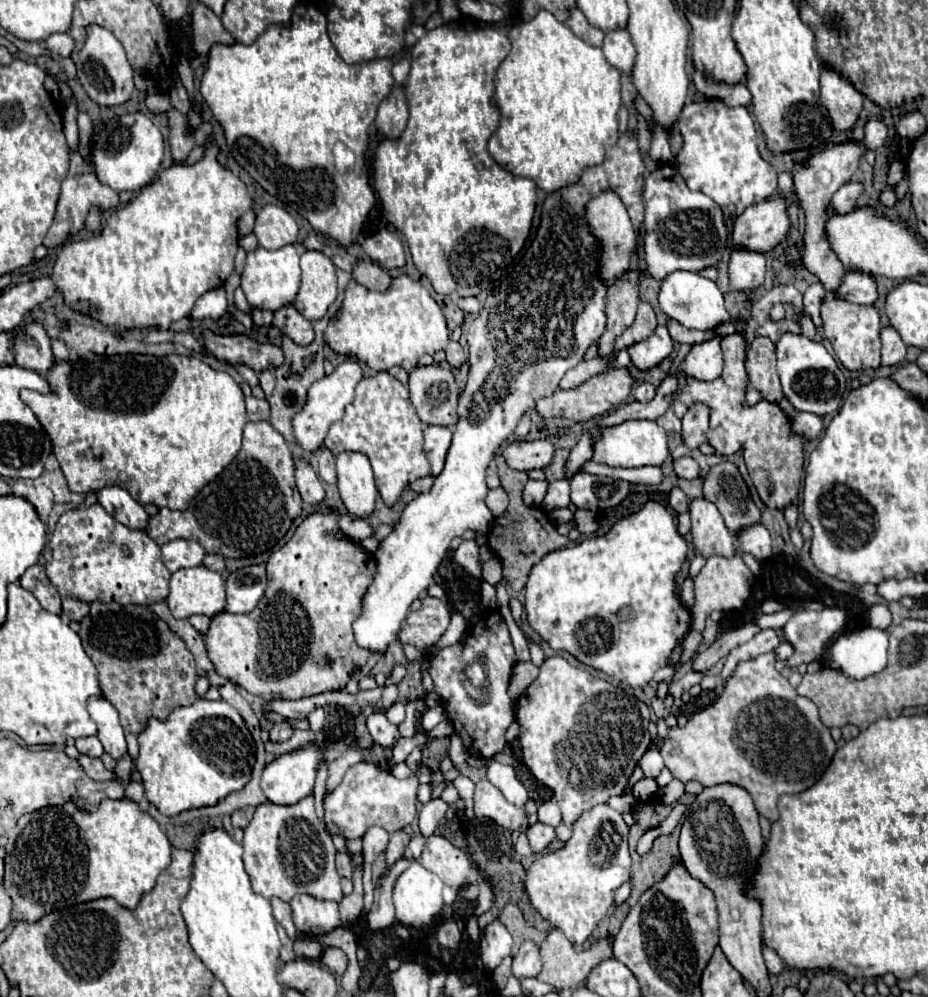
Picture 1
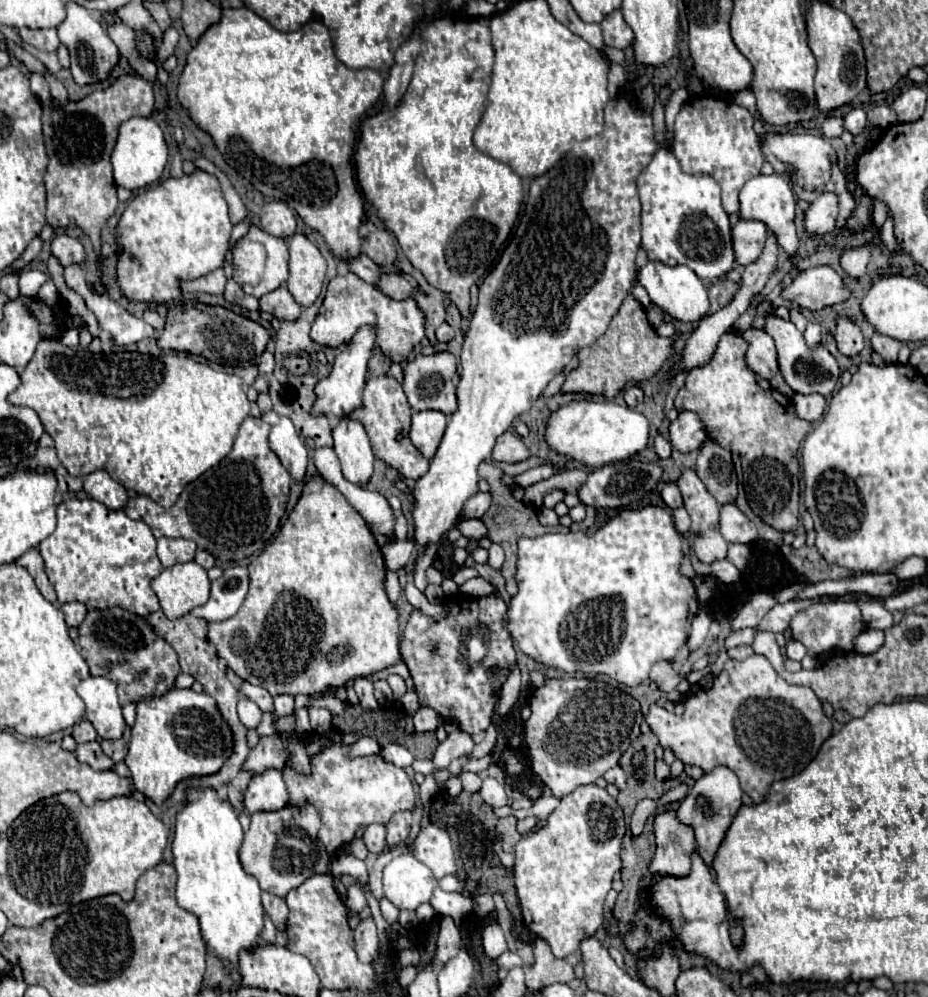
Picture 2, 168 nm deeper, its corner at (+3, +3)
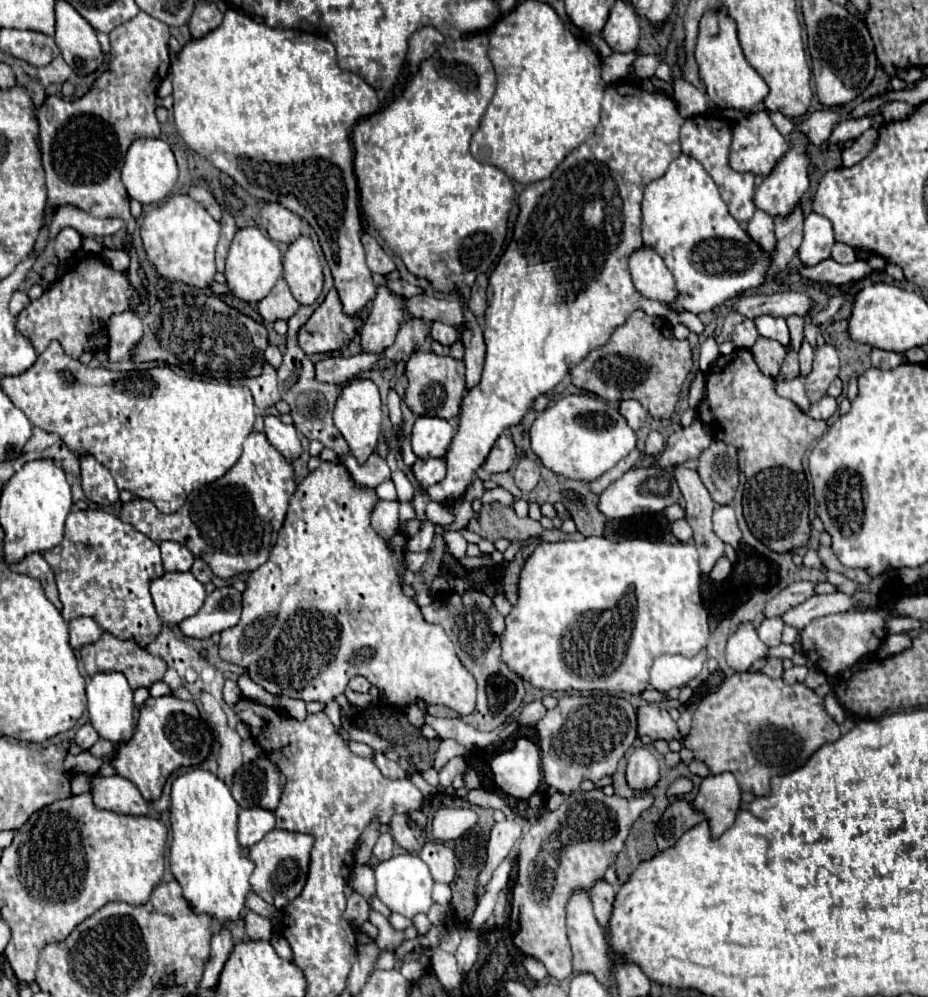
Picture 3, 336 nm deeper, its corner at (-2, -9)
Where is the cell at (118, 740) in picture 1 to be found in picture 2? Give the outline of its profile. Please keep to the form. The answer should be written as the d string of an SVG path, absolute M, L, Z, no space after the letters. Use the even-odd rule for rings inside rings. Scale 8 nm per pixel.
M94 675L86 677L76 687L78 695L86 703L86 719L102 739L120 739L126 727L116 687L116 681Z

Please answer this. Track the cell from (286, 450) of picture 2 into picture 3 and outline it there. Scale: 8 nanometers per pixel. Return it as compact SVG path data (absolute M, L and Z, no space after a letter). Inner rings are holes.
M265 417L265 435L269 443L283 455L285 461L293 463L295 459L301 457L303 447L297 437L297 429L293 425L281 423L277 417Z

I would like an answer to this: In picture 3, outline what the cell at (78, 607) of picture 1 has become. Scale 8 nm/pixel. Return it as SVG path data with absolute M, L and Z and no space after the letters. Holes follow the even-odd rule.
M77 617L69 621L69 643L73 649L79 649L87 643L95 643L101 637L99 625L91 617Z

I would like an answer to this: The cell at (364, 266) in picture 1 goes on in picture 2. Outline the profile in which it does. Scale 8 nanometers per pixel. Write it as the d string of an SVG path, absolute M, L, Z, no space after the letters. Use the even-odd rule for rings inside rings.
M384 273L378 287L382 289L382 293L386 293L388 297L398 299L398 301L414 295L414 287L410 287L410 283L404 277L400 277L398 273Z

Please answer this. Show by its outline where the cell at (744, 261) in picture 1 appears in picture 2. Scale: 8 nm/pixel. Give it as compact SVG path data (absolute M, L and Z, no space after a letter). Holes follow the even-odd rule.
M740 219L734 227L734 253L738 265L750 265L758 253L762 253L762 245L768 237L768 227L762 221Z

